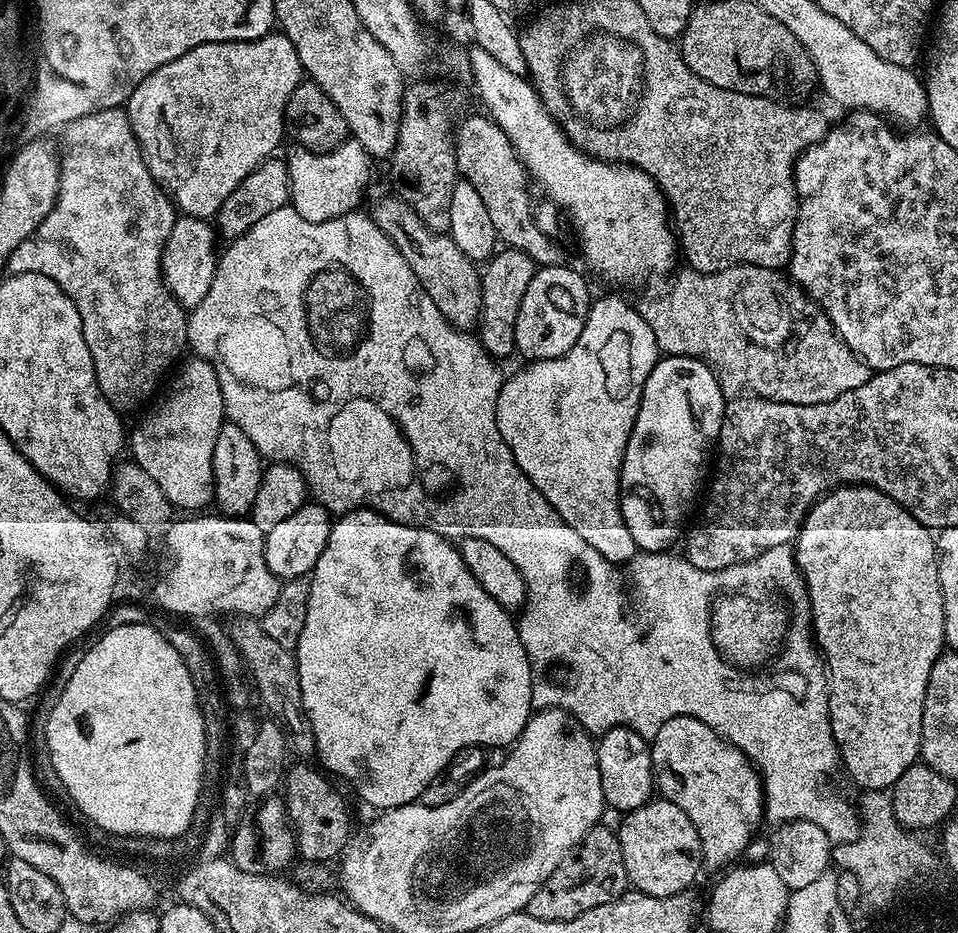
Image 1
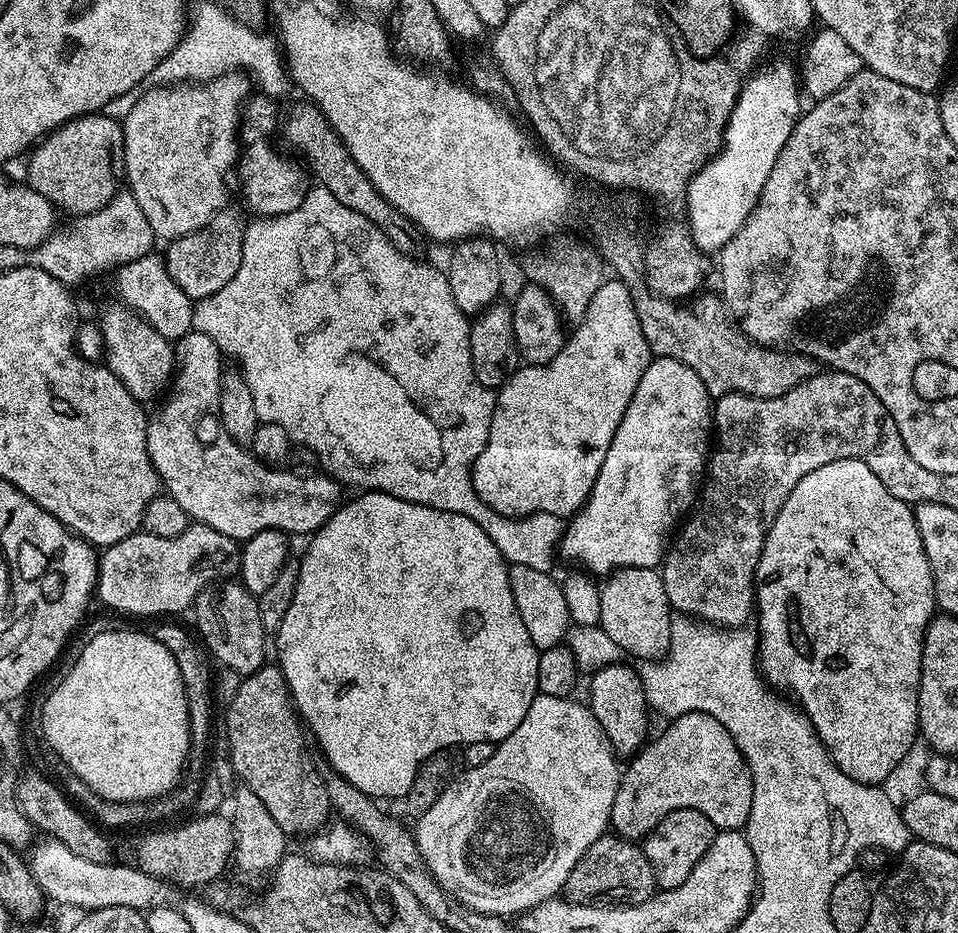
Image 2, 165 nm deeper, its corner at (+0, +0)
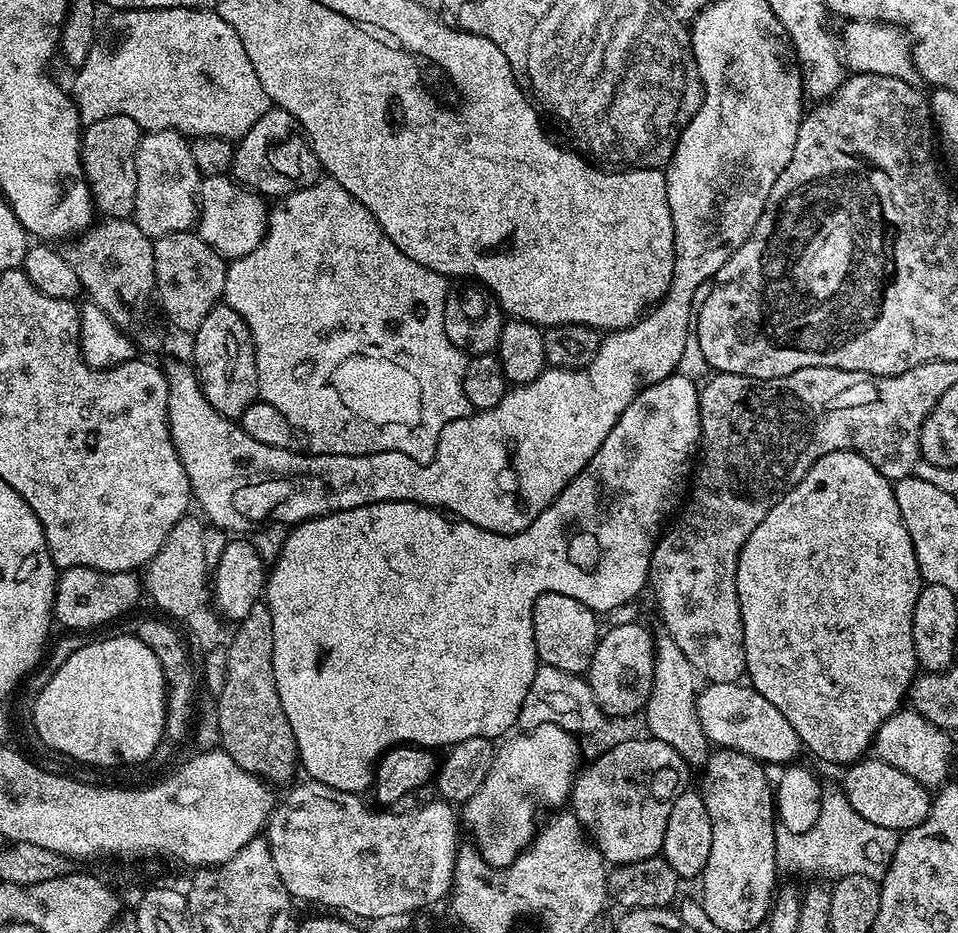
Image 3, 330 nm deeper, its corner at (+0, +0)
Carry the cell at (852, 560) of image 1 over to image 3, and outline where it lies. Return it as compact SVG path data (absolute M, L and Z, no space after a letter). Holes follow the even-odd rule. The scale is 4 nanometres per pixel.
M835 452L826 454L810 466L810 470L793 488L781 498L774 510L758 522L754 534L746 538L746 546L742 546L736 571L738 586L738 602L742 614L742 630L744 631L744 667L746 680L752 689L762 694L763 698L782 712L782 717L790 722L801 745L812 751L820 760L828 764L847 766L856 763L865 755L864 752L873 747L876 731L893 714L900 711L912 687L912 681L918 675L916 651L914 650L914 602L918 602L918 594L922 587L918 558L914 554L914 542L910 542L910 534L906 534L906 526L902 522L902 514L898 514L898 502L894 498L893 481L887 480L882 473L862 454L857 452Z

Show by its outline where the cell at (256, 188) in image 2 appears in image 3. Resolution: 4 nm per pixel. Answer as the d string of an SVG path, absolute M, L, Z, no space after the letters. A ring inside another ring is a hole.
M231 175L206 176L198 193L198 234L214 251L231 262L250 254L268 234L269 205L261 193L237 184Z

